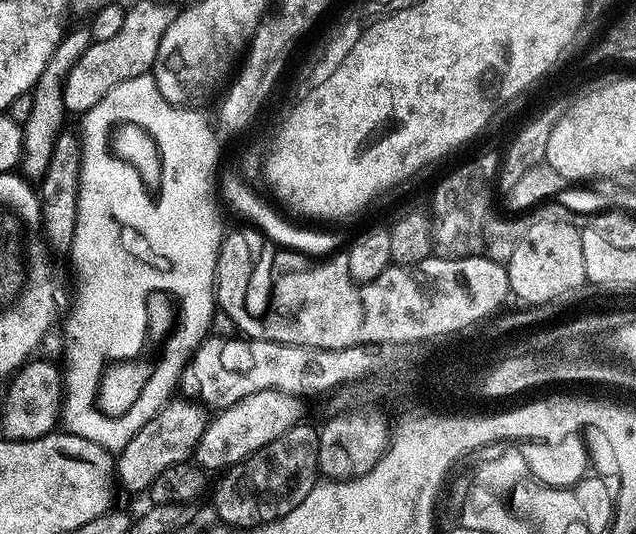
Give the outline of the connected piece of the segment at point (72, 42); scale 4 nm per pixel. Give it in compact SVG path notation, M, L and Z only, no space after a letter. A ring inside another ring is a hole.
M83 29L83 31L73 32L70 30L60 41L30 93L31 107L22 126L23 149L20 153L19 164L20 174L26 180L42 180L49 163L52 161L52 153L63 131L61 130L63 121L67 119L67 112L64 107L64 83L69 71L79 61L80 56L88 49L91 42L90 30Z

